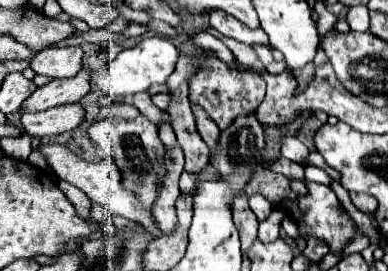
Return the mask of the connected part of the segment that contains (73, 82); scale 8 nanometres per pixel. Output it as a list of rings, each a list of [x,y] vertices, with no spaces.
[[[82,68],[78,76],[54,78],[46,86],[36,88],[36,92],[24,102],[22,112],[42,112],[58,104],[78,102],[90,90],[90,70]]]

